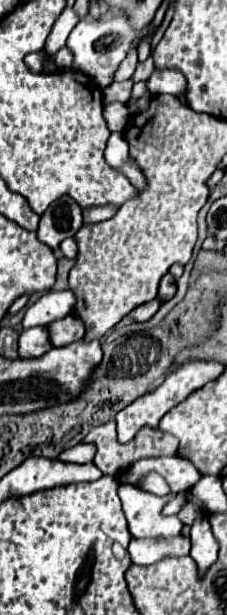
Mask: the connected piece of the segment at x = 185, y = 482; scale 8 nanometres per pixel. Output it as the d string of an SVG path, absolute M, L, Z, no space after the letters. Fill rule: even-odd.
M149 458L149 460L139 460L131 466L131 470L127 474L123 474L121 482L123 484L135 484L139 482L141 474L147 474L147 470L151 472L159 472L171 490L191 490L201 474L199 470L187 462L185 458Z

